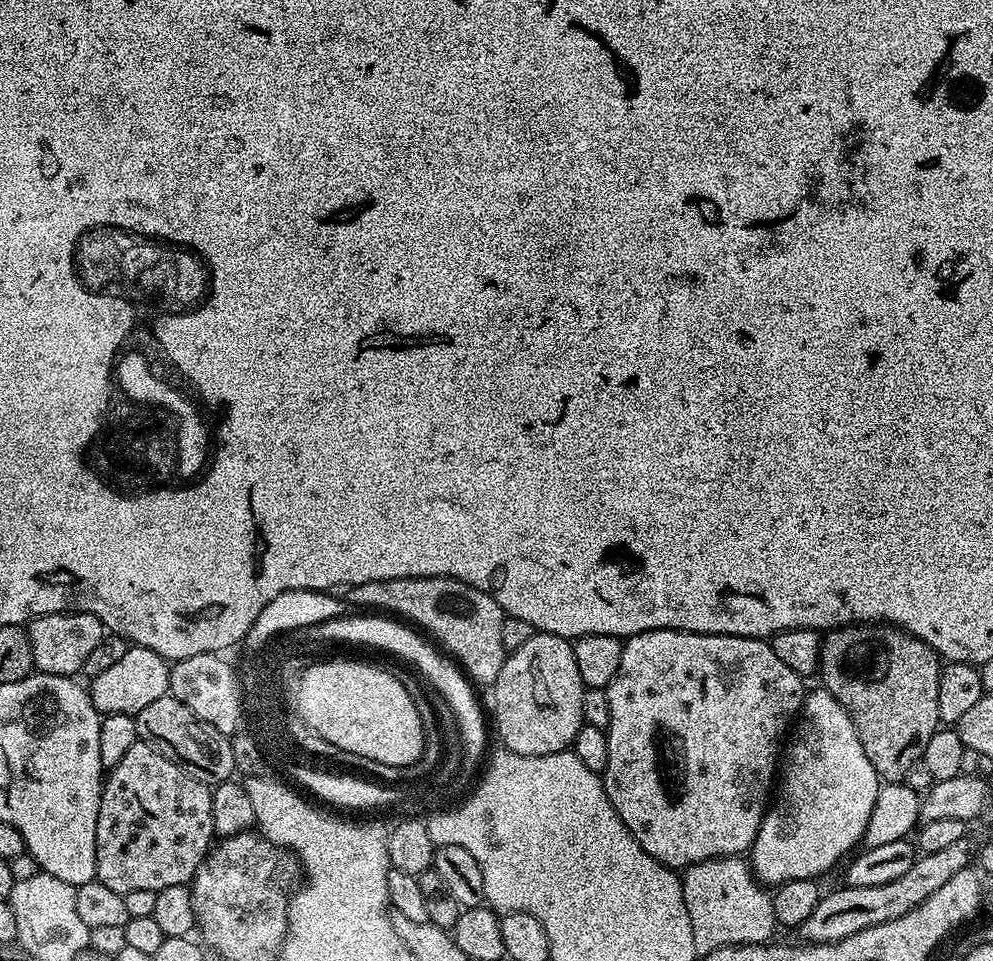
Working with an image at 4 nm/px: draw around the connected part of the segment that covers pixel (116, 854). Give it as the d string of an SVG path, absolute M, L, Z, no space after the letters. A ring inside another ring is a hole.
M137 740L110 769L100 789L96 827L96 879L124 897L130 890L166 890L166 886L188 886L196 876L204 855L214 843L212 788L183 772L170 758L162 758L154 746Z

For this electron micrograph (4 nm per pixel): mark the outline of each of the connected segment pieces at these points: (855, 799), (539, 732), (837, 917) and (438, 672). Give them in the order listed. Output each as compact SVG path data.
M816 686L813 692L811 689L805 695L794 736L795 732L796 740L787 741L782 756L782 771L778 776L774 803L764 813L764 821L750 849L752 875L765 886L779 886L791 880L816 880L823 872L830 871L844 855L847 857L864 839L882 783L874 766L870 766L870 758L866 758L866 750L862 750L862 742L858 738L858 730L854 730L854 722L850 722L850 714L846 714L838 698L834 698L834 694L827 692L823 686Z
M536 632L530 638L530 642L525 642L519 650L514 650L505 655L502 670L498 674L496 683L491 685L490 692L492 692L492 712L496 715L496 732L500 735L499 743L503 747L510 749L514 754L545 756L546 754L554 754L555 752L567 752L571 749L578 730L585 724L584 715L582 714L582 694L584 693L585 686L578 674L578 662L574 662L572 645L573 641L571 639L555 636L553 632Z
M962 839L934 854L925 852L917 855L914 866L910 866L902 878L894 878L894 882L886 882L882 886L841 886L833 892L825 891L818 906L814 906L814 914L800 924L799 939L810 944L837 944L842 938L850 938L850 934L858 934L858 930L866 930L866 926L878 926L900 918L930 898L934 890L942 890L958 870L973 863L974 848L968 843L967 839Z
M347 614L345 616L328 619L327 621L322 621L312 625L298 626L298 628L290 629L286 632L284 634L284 640L287 640L292 646L330 641L348 642L350 644L360 644L362 646L376 648L388 654L398 656L410 664L414 664L424 674L425 683L430 688L436 685L436 680L448 680L448 668L457 667L457 664L453 659L444 655L421 633L412 629L409 625L406 625L397 619L380 614L364 615L368 616L354 616L354 614Z

